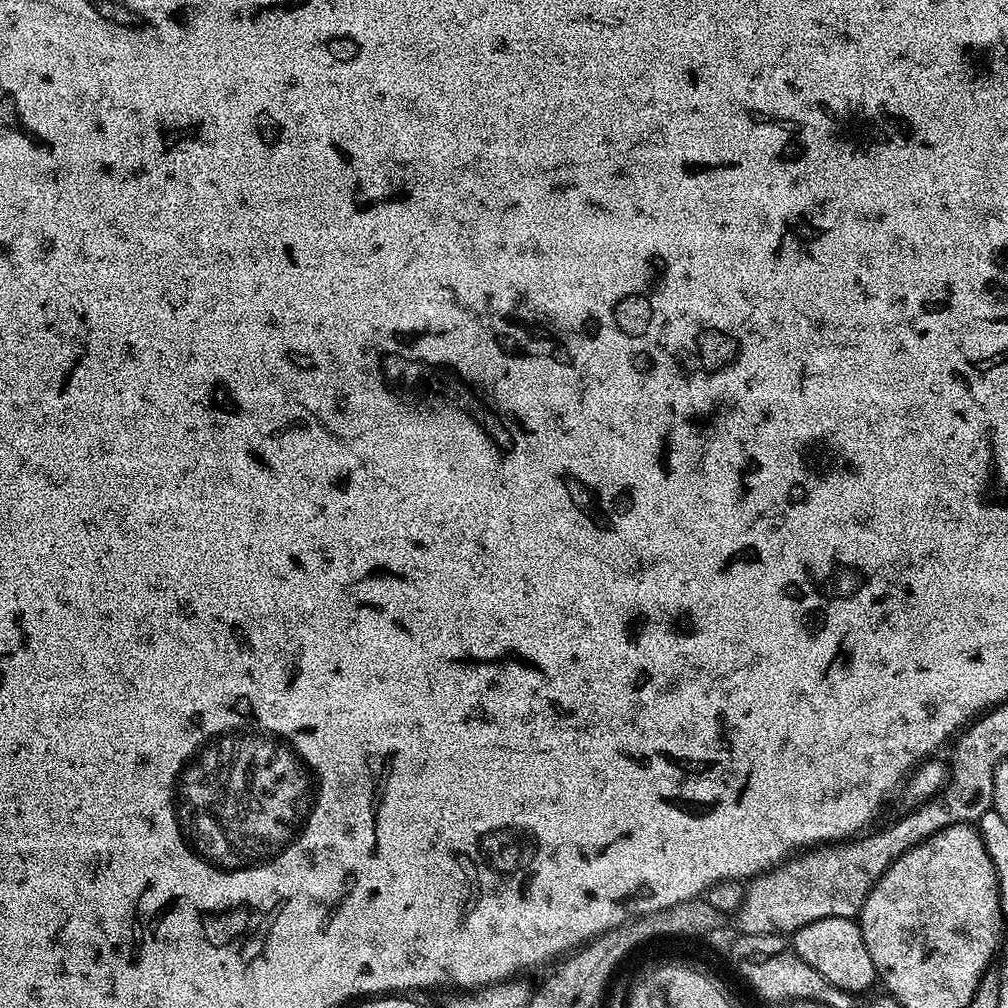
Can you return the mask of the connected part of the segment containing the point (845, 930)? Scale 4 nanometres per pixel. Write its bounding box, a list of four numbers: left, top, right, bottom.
[790,918,878,994]

